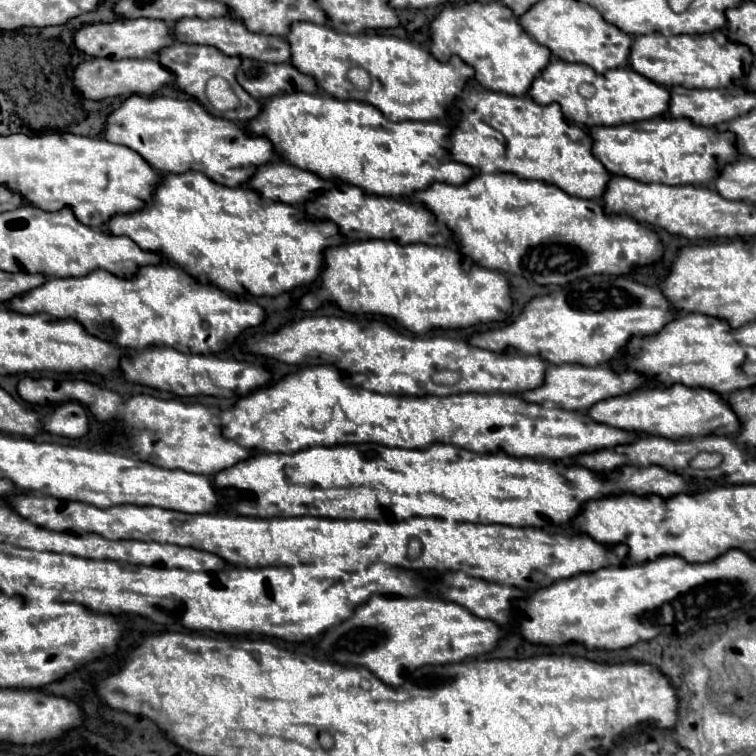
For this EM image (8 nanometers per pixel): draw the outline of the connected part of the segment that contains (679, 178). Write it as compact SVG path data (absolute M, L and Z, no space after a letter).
M667 115L617 127L593 127L587 129L587 135L591 139L591 153L601 159L607 173L625 175L643 183L709 185L723 165L739 157L731 133L719 127L699 127L689 119L671 119Z

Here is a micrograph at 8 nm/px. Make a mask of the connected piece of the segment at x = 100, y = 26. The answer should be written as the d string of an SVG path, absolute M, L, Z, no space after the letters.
M117 19L111 23L93 23L83 25L73 35L73 45L89 57L107 57L113 61L127 59L127 57L155 57L159 49L169 45L173 37L169 35L169 25L165 21L151 21L151 19Z

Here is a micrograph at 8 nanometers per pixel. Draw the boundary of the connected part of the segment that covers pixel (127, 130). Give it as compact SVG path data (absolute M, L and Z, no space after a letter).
M131 95L107 117L103 139L135 149L159 173L185 173L193 169L227 187L247 183L249 177L275 155L269 139L247 135L237 123L211 117L193 99Z

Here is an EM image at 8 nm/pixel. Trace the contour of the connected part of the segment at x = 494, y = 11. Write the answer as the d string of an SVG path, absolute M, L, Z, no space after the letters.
M469 1L465 5L445 7L429 23L429 43L431 53L435 53L439 61L449 61L453 55L457 55L461 61L467 61L467 65L475 69L475 85L507 95L525 95L533 79L551 59L549 49L535 43L523 31L511 9L499 1Z

